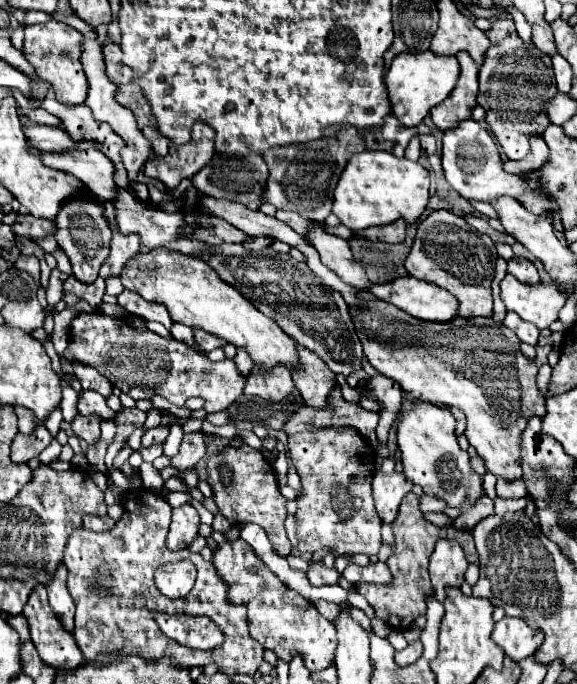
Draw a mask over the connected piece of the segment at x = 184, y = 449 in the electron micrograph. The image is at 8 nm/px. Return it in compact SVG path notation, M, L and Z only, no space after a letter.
M195 431L195 433L185 433L179 455L173 457L171 465L179 471L191 469L197 465L197 461L205 455L207 443L205 443L205 433L203 431Z

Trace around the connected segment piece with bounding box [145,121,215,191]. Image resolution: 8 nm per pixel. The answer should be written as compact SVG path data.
M197 121L193 125L193 137L189 143L171 143L165 157L151 155L145 161L145 175L163 181L167 189L173 191L181 183L181 179L193 177L211 161L211 157L215 155L213 139L215 131L207 123Z

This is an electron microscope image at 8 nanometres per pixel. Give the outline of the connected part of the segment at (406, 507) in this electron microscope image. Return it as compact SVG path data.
M409 493L403 499L399 515L393 521L393 533L395 533L395 553L387 559L387 565L393 575L391 583L387 583L387 585L355 585L355 589L367 597L373 611L379 611L379 615L391 615L391 627L407 629L419 615L425 613L425 595L433 591L429 577L427 577L427 565L429 565L429 557L433 553L435 541L441 537L457 539L457 543L465 551L467 561L471 561L471 563L477 563L477 553L475 553L471 531L459 531L455 527L437 527L437 525L425 521L419 511L419 499L413 493Z

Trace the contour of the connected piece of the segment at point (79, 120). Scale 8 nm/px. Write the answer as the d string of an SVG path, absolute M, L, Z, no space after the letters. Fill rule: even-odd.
M49 87L47 95L43 101L39 101L39 105L49 111L51 115L61 119L63 129L67 129L67 133L79 141L79 139L91 139L91 141L99 141L103 145L103 153L107 153L111 157L111 161L115 161L115 183L123 189L129 189L129 181L127 181L127 171L123 167L123 161L119 157L119 151L123 149L123 141L121 137L105 123L95 121L91 109L87 109L87 105L63 105L55 99L55 89Z

